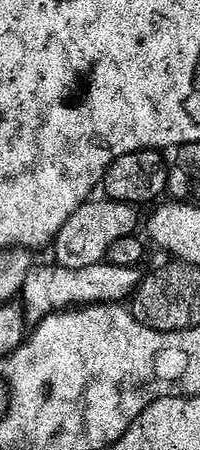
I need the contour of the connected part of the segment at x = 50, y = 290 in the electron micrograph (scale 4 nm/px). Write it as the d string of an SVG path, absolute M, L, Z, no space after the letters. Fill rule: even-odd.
M108 263L95 264L78 270L59 266L51 267L37 267L26 278L22 300L25 300L32 308L72 310L77 306L91 306L93 304L119 305L135 293L142 279L141 273L138 274L139 271L135 267L123 268Z

